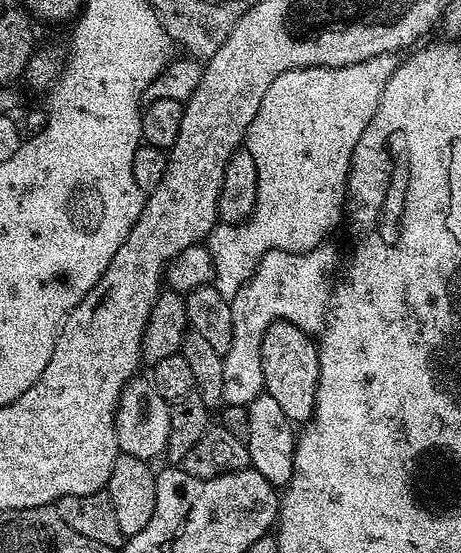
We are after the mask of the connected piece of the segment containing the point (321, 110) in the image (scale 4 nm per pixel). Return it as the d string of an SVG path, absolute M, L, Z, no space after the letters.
M388 55L386 57L374 57L356 65L347 65L344 69L294 69L293 71L285 71L281 75L277 75L277 79L273 79L273 87L269 87L269 91L265 91L265 99L261 99L261 107L257 111L253 123L247 128L245 138L245 148L249 151L249 155L253 155L253 163L257 163L257 203L255 204L255 210L251 213L250 221L245 221L242 225L216 224L211 231L210 237L205 242L207 250L211 252L215 260L215 280L213 284L217 291L221 291L221 295L225 295L228 299L235 297L237 291L241 291L244 283L254 275L259 260L267 254L268 249L280 249L290 253L305 253L308 249L316 249L316 247L328 240L327 232L338 223L339 216L342 213L344 216L345 213L344 205L349 197L347 174L351 171L353 151L357 147L365 127L369 127L369 123L381 103L385 83L389 83L389 77L393 75L396 64L396 58Z

